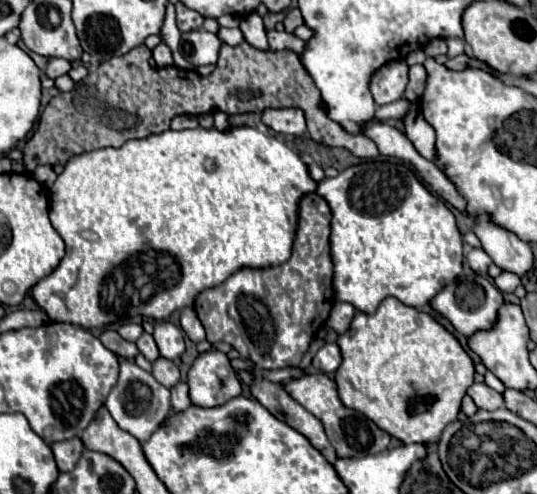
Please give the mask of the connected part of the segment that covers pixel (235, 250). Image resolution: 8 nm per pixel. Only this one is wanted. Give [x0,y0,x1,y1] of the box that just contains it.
[32,128,316,328]

